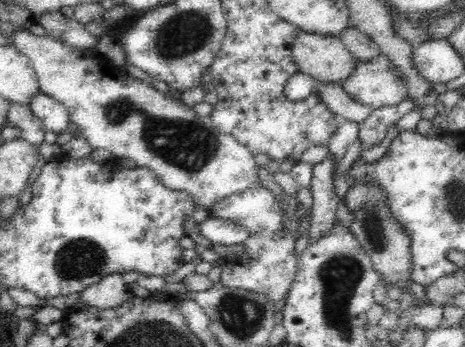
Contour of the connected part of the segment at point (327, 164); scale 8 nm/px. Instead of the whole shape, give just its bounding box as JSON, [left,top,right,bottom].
[308,154,340,244]

